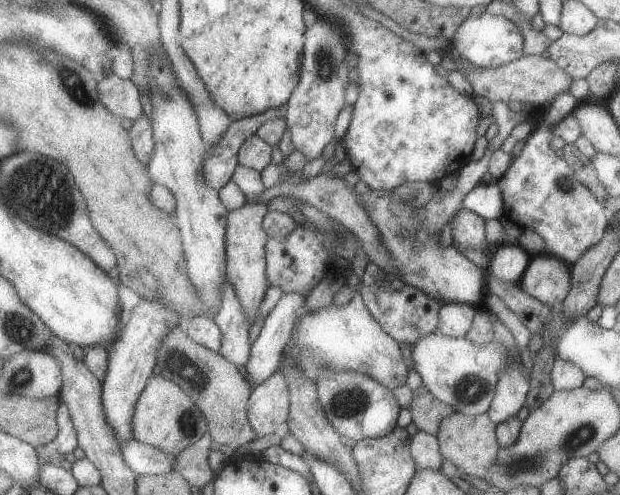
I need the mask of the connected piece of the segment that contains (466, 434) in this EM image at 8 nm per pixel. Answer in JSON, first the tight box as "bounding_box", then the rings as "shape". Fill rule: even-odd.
{"bounding_box":[437,411,500,479],"shape":[[[457,411],[441,424],[437,437],[443,458],[455,464],[458,470],[468,477],[485,479],[500,450],[496,439],[496,425],[485,414],[471,417]]]}

